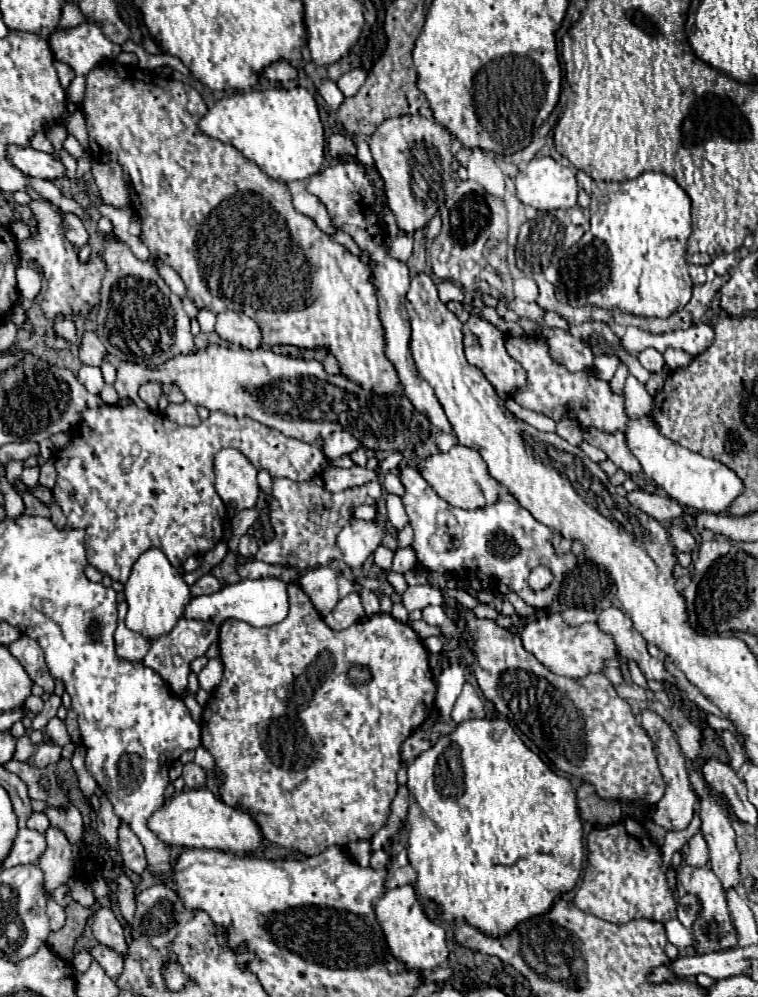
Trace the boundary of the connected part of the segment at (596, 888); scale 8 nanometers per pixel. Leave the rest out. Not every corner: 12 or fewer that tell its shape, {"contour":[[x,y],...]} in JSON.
{"contour":[[638,820],[592,828],[580,910],[676,918],[660,846]]}

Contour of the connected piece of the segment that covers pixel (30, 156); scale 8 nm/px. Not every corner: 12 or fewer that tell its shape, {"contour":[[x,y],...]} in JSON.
{"contour":[[8,146],[8,158],[32,178],[60,180],[64,164],[34,148]]}

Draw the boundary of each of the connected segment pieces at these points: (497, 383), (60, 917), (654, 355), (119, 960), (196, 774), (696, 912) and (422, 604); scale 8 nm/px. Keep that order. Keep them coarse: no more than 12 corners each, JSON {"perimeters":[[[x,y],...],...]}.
{"perimeters":[[[480,316],[464,324],[466,358],[500,398],[526,388],[506,334]],[[48,900],[50,930],[60,930],[66,920],[64,906]],[[654,348],[638,354],[648,372],[662,372],[664,358]],[[104,944],[92,948],[94,960],[114,980],[122,974],[124,958]],[[194,762],[184,764],[186,788],[204,788],[206,772]],[[694,894],[678,900],[678,920],[692,928],[700,916],[700,904]],[[408,586],[404,606],[422,610],[430,604],[446,606],[440,590]]]}

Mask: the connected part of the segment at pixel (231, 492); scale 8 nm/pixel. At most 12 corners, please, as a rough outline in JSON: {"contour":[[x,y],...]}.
{"contour":[[236,448],[214,456],[216,492],[226,506],[254,508],[256,468]]}

